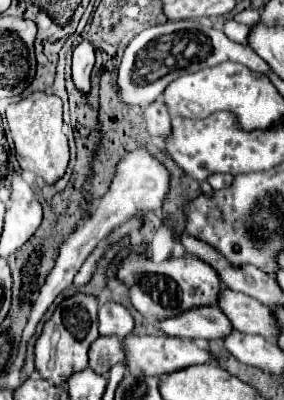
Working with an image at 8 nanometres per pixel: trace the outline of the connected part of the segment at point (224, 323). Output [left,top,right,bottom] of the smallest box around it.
[158,304,232,340]

